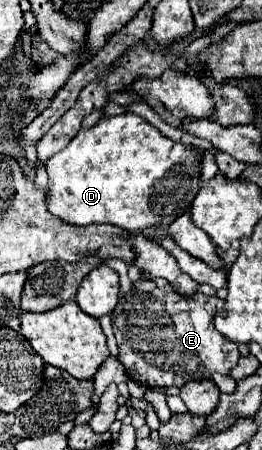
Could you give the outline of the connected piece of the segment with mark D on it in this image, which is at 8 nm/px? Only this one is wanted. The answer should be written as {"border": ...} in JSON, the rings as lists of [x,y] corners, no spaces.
{"border":[[[124,113],[118,117],[104,117],[92,129],[80,129],[78,135],[68,143],[66,149],[56,153],[48,163],[48,193],[46,209],[70,225],[90,225],[90,223],[110,223],[130,233],[140,233],[146,227],[170,227],[174,219],[186,213],[200,189],[198,175],[186,175],[178,169],[182,163],[198,163],[198,155],[192,147],[174,143],[164,137],[154,125],[144,121],[134,113]]]}

